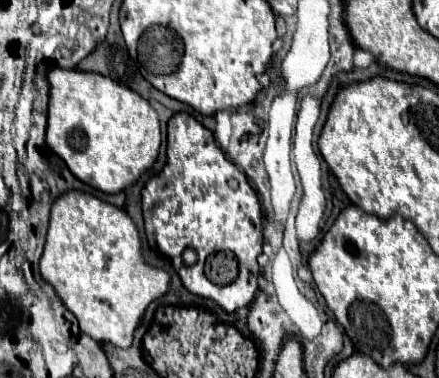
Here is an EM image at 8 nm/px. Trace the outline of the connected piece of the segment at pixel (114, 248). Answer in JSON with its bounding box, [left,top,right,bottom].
[40,191,170,349]

